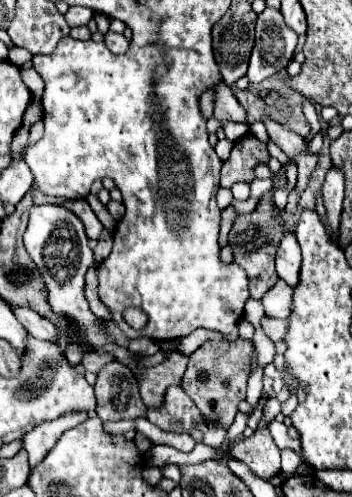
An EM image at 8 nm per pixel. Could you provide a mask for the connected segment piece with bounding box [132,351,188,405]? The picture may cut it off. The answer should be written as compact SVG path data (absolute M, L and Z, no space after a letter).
M172 353L172 357L160 365L154 367L136 367L134 377L138 379L140 397L146 405L160 403L160 397L164 395L164 389L170 385L180 385L180 377L184 375L188 357L184 353Z

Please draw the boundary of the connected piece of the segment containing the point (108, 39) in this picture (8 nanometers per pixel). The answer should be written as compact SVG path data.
M112 31L106 33L104 43L110 47L112 53L126 53L126 49L128 49L128 45L130 45L124 35L118 35L118 33L112 33Z

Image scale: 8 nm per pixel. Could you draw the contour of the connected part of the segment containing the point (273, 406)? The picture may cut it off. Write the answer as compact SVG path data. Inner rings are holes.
M270 398L263 409L263 414L261 420L259 421L258 428L265 428L280 412L281 403L275 401L274 398Z

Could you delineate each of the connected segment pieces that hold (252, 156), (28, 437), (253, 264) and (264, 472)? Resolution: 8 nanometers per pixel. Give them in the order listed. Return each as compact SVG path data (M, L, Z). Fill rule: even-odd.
M244 135L234 143L230 157L222 165L222 185L234 185L238 181L252 183L254 167L268 161L268 149L252 135Z
M72 411L72 413L64 413L60 415L56 421L44 421L40 425L36 425L30 433L24 435L24 449L30 455L30 465L38 465L38 461L44 459L44 453L48 453L48 449L60 439L60 435L70 429L80 425L84 419L88 419L86 413L82 411Z
M266 193L260 201L260 205L252 211L252 213L240 213L234 219L234 225L230 229L228 235L228 243L232 247L232 255L236 265L240 265L250 281L250 297L262 297L276 281L276 269L274 269L274 255L276 255L276 245L284 233L284 229L280 227L280 221L276 219L276 211L272 205L272 193ZM268 255L268 261L266 261Z
M268 429L256 431L252 437L232 447L230 455L244 461L260 479L268 481L270 477L280 475L280 449Z

